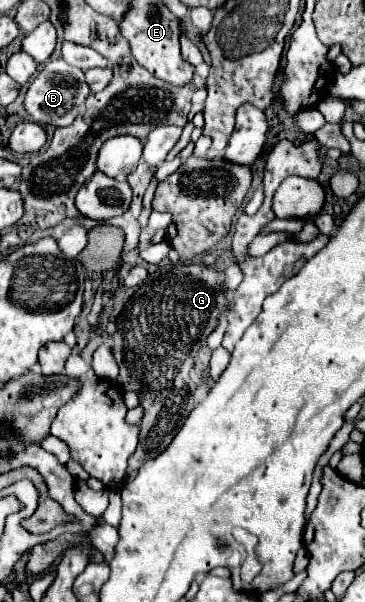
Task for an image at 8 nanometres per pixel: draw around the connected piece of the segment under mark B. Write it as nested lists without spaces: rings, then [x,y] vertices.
[[[55,59],[45,63],[45,67],[41,69],[41,73],[37,73],[37,77],[31,81],[27,93],[25,93],[25,101],[23,107],[25,111],[31,115],[31,119],[39,125],[53,125],[53,127],[65,127],[71,125],[73,119],[79,113],[79,105],[87,99],[89,95],[89,87],[85,83],[85,75],[81,69],[67,65],[63,59]]]

